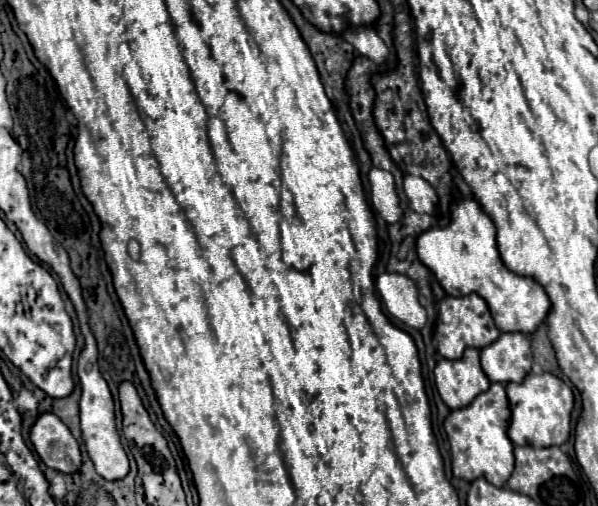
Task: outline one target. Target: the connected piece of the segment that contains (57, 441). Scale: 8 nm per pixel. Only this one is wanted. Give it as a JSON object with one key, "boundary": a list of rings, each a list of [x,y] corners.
{"boundary":[[[39,413],[29,439],[47,467],[61,473],[75,473],[81,467],[79,445],[55,413]]]}

